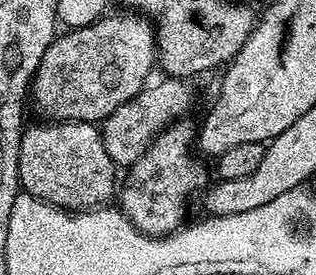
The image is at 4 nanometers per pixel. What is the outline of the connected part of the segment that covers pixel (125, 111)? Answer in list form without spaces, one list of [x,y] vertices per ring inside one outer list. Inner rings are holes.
[[[162,77],[159,83],[153,83],[143,87],[140,93],[136,93],[136,97],[132,97],[132,101],[124,101],[116,113],[103,119],[100,124],[104,149],[108,149],[108,157],[112,157],[119,168],[130,168],[164,128],[191,114],[194,91],[187,80]]]

